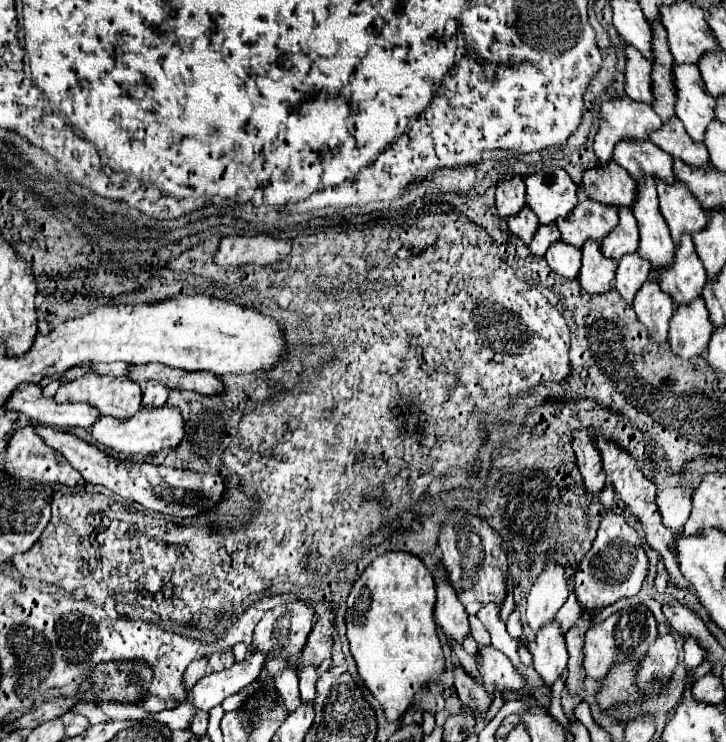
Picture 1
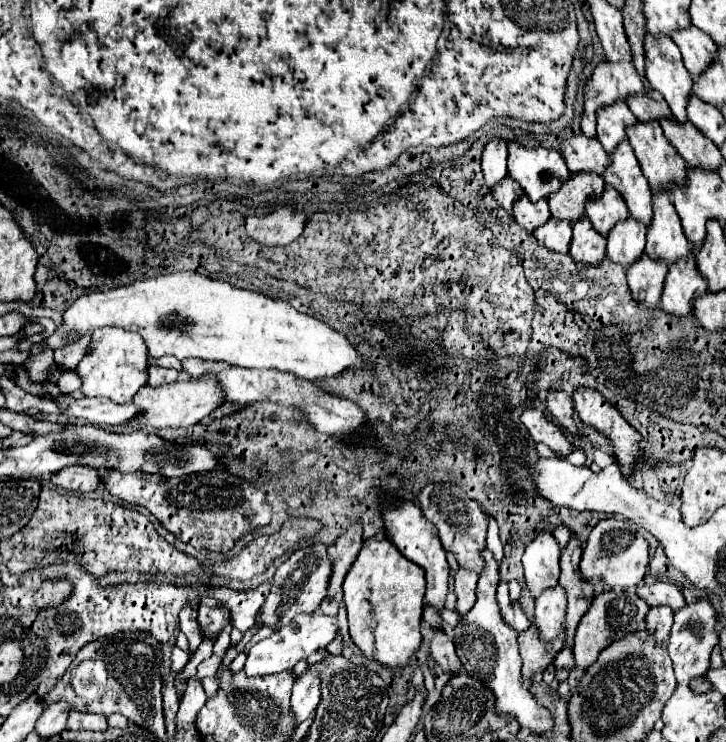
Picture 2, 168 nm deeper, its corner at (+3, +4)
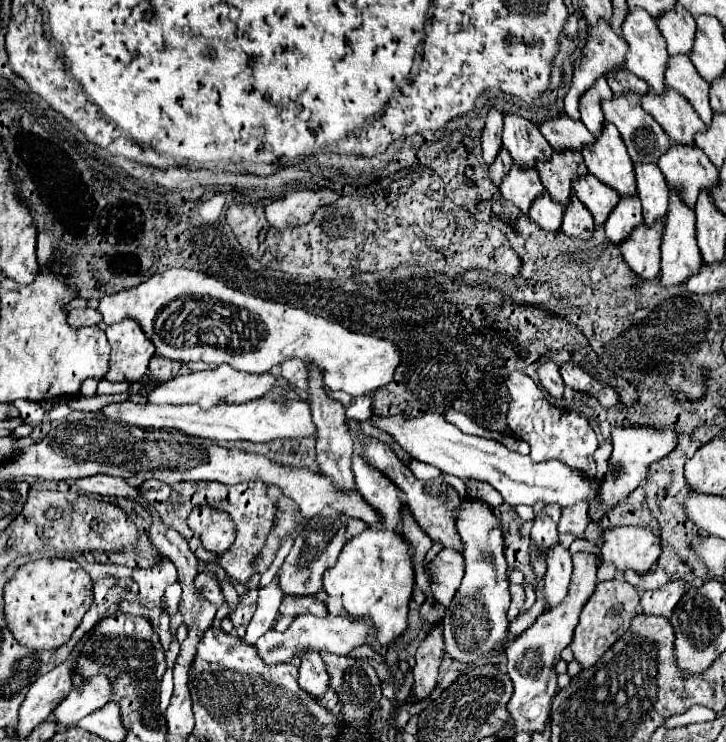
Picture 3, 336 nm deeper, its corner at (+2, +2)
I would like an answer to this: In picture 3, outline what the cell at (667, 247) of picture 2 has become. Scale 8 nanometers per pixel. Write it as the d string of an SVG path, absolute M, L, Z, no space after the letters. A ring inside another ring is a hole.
M636 163L636 185L638 185L638 199L642 201L644 223L648 227L656 223L664 223L668 215L670 189L658 165L656 163Z

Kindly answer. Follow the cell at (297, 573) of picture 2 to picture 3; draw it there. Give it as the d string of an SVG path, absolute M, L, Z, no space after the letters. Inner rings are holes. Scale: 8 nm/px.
M314 515L308 519L306 527L298 533L294 547L290 549L286 561L282 563L278 571L278 587L282 589L284 595L316 595L322 589L322 577L328 567L334 567L344 543L346 543L346 523L338 517L324 517L324 515Z

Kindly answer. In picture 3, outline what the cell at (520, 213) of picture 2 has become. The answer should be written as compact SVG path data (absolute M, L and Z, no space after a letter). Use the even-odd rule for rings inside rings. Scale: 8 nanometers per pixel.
M512 165L510 173L500 185L500 193L522 213L528 213L532 199L536 199L536 195L544 195L544 185L540 183L536 169L520 169L518 165Z

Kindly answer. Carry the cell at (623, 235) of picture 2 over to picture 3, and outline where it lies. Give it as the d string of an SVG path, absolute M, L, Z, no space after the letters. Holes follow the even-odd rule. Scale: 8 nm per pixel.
M622 197L620 203L610 213L608 221L604 223L604 229L606 229L606 237L618 245L618 243L624 243L624 239L628 239L628 235L640 225L644 225L640 199Z

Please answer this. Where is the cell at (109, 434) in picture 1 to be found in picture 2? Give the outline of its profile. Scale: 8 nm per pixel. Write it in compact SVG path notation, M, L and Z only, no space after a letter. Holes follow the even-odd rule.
M183 377L177 379L169 385L159 385L159 387L151 387L145 385L141 387L141 391L137 393L137 405L143 409L143 417L139 417L139 421L131 421L131 425L135 429L139 427L155 427L155 429L163 429L163 427L189 427L195 425L199 421L203 421L211 411L215 411L217 407L221 407L227 397L223 395L223 387L217 383L215 377Z

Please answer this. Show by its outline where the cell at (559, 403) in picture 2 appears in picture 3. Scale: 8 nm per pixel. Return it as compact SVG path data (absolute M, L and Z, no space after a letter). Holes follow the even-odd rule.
M556 363L540 365L538 377L540 377L542 387L550 393L550 397L554 397L554 399L562 399L564 397L564 381L562 381L562 377L558 373Z

